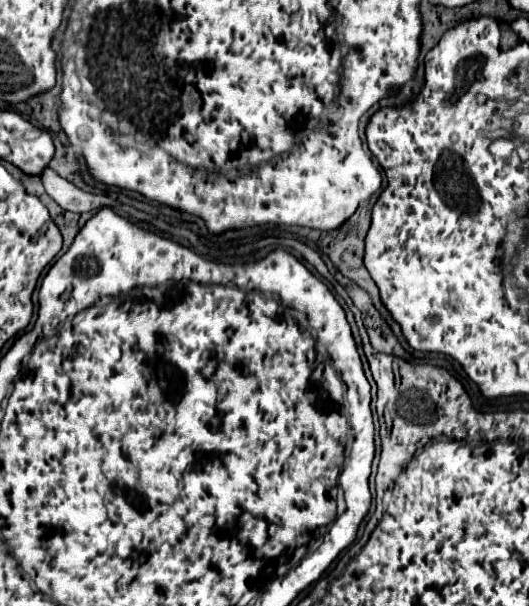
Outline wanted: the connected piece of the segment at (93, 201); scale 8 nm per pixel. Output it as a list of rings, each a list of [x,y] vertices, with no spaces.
[[[49,167],[43,169],[41,173],[41,183],[45,187],[45,191],[67,211],[73,213],[83,213],[89,209],[99,209],[101,205],[111,205],[111,201],[103,195],[93,195],[89,191],[83,191],[79,187],[75,187],[73,183],[69,183],[67,179],[59,177],[55,171],[51,171]]]

